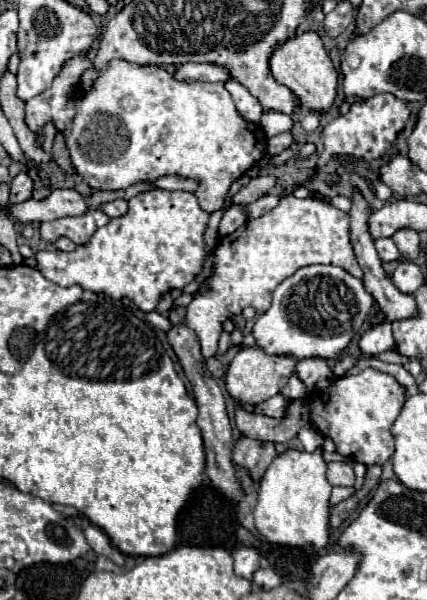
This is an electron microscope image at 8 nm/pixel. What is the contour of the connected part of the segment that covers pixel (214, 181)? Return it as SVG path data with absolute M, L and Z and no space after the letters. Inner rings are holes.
M77 54L73 58L69 58L69 62L65 62L65 66L61 66L61 72L57 74L57 78L53 80L53 86L47 88L45 92L41 92L39 96L27 100L27 106L25 106L25 122L29 126L31 132L35 132L37 136L37 142L43 144L45 140L45 132L43 132L43 126L47 122L55 124L57 132L61 132L65 136L65 144L67 144L67 150L69 150L69 156L71 156L71 164L75 168L75 172L89 184L89 188L93 190L107 190L107 192L113 192L113 190L127 190L129 186L137 184L137 182L155 182L157 178L163 178L163 176L171 176L171 174L177 174L177 176L185 176L185 178L195 178L203 184L203 210L205 212L215 212L219 208L223 208L223 202L225 202L225 196L229 192L229 186L241 178L253 164L257 164L265 150L267 150L267 136L263 132L263 128L259 124L249 124L249 122L243 122L241 114L237 112L235 104L233 104L233 98L231 94L225 90L225 84L209 84L209 82L181 82L177 78L173 78L173 72L167 70L167 68L161 68L161 66L137 66L137 64L131 64L131 62L125 62L125 60L113 60L109 62L109 66L105 70L99 72L97 80L93 82L93 86L89 90L81 88L79 86L79 80L83 76L85 70L93 68L93 60L87 56L87 54ZM75 90L79 90L79 96L71 96L75 94Z

